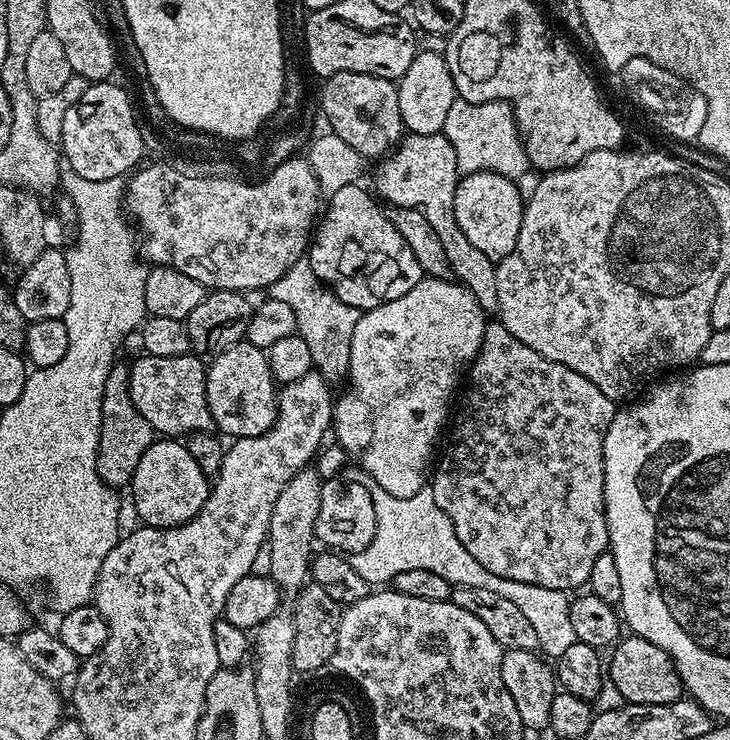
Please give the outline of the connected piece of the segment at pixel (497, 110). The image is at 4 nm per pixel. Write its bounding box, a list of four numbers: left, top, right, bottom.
[443,99,529,181]

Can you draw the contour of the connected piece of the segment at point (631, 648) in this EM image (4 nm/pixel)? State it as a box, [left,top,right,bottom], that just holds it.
[606,635,685,704]

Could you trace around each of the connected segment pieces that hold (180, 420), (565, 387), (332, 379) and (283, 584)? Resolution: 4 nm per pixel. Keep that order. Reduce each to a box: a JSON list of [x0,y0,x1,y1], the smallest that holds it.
[[128,354,214,438],[430,322,618,590],[266,259,361,385],[266,467,323,602]]

